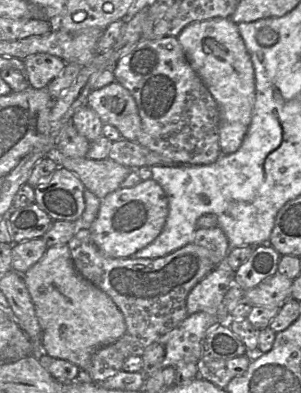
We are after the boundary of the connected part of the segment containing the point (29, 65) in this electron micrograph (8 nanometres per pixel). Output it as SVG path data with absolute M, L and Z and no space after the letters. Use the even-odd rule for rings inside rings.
M47 53L29 55L23 59L23 63L29 87L34 89L47 87L65 67L64 61Z

